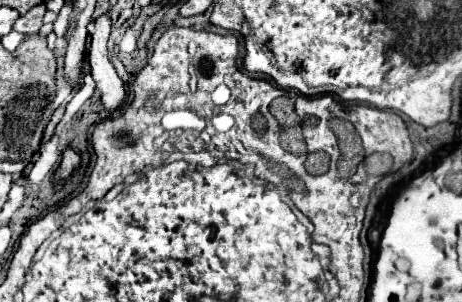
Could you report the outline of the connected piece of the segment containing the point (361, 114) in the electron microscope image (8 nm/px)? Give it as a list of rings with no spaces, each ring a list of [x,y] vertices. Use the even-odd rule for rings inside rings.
[[[365,104],[343,106],[343,110],[351,110],[345,120],[349,120],[359,132],[367,154],[389,152],[393,156],[395,170],[413,158],[413,144],[407,126],[395,112],[371,108]]]

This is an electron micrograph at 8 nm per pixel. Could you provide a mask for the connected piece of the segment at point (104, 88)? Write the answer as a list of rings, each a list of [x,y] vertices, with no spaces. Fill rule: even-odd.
[[[105,12],[93,22],[89,64],[91,64],[91,74],[97,82],[97,90],[103,94],[103,104],[109,112],[113,112],[123,104],[125,90],[123,90],[121,78],[117,76],[117,72],[115,72],[115,68],[107,56],[109,32],[111,32],[111,18]]]

